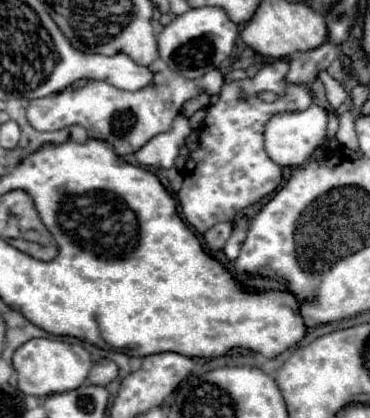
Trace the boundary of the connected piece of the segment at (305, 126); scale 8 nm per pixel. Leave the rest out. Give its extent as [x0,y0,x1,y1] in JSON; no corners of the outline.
[265,105,327,167]

